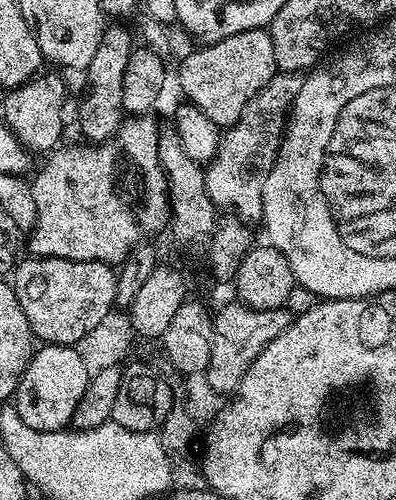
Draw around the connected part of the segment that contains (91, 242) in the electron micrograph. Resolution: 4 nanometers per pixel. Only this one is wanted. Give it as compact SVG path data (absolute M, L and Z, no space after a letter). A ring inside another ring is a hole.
M132 114L129 115L127 119L123 121L123 123L121 123L120 128L116 132L116 135L113 136L110 140L97 143L95 146L84 146L88 148L61 147L59 150L53 151L51 155L47 157L49 160L45 162L44 169L42 169L41 172L37 174L36 180L33 179L31 181L34 202L38 206L38 218L36 219L36 225L32 228L30 235L27 237L27 240L29 239L28 248L30 251L32 251L29 253L31 253L33 257L53 256L54 258L62 258L63 260L97 260L102 264L116 266L124 261L130 253L132 253L133 248L135 248L137 244L141 243L141 241L143 241L145 238L151 237L148 236L151 234L151 232L158 231L159 228L163 226L163 224L165 227L165 225L167 225L170 220L170 205L168 203L168 179L164 173L164 168L162 165L160 165L160 159L158 158L158 138L160 137L161 131L161 125L156 125L156 120L154 117L152 117L152 114ZM108 168L112 168L112 170L136 168L136 170L148 172L146 176L140 176L140 178L142 178L142 182L146 182L146 180L148 180L148 176L150 176L150 180L148 180L148 182L150 182L150 184L148 184L148 196L146 196L144 200L140 200L140 202L132 204L132 206L126 206L126 218L124 218L122 210L118 210L118 202L116 202L116 200L112 200L112 192L106 188L106 184L108 184ZM140 204L150 204L152 208L148 206L148 210L144 208L144 214L136 214L136 212L140 212L140 210L142 210L142 208L140 208Z

